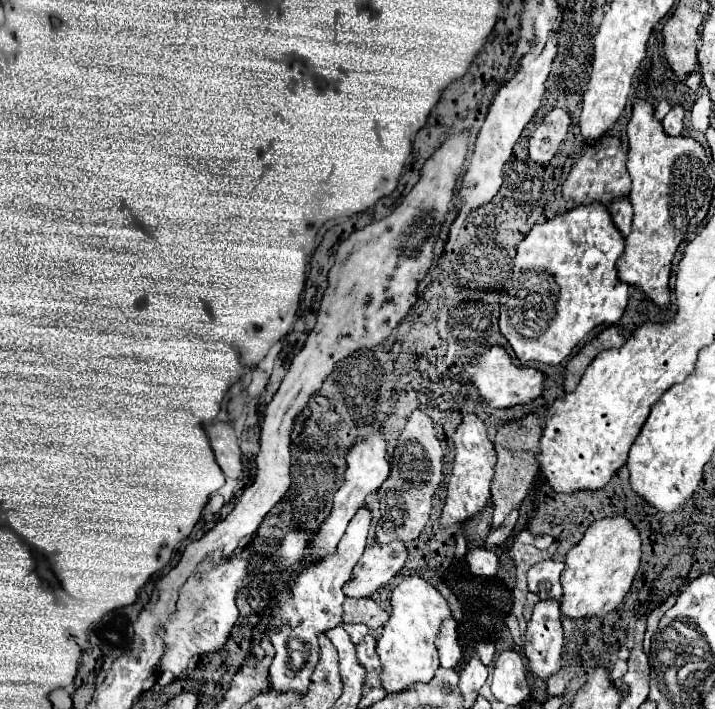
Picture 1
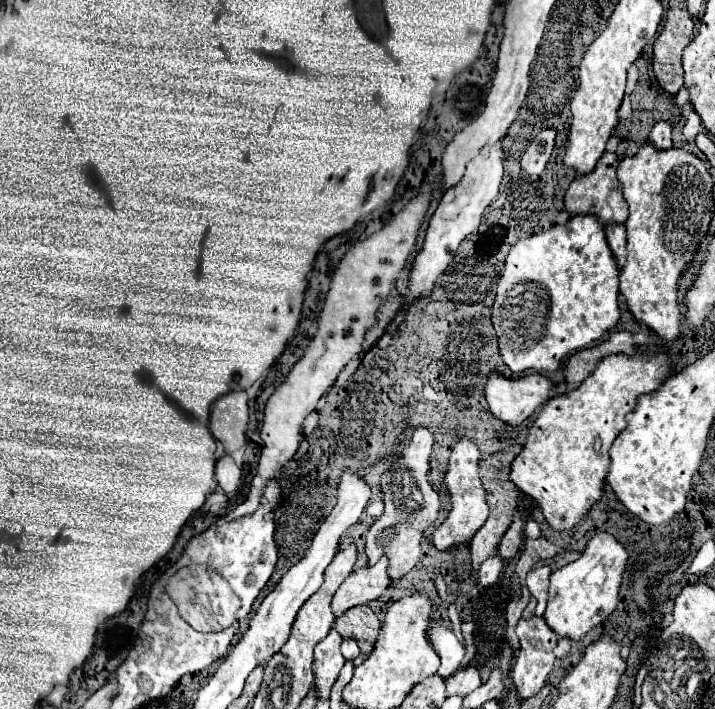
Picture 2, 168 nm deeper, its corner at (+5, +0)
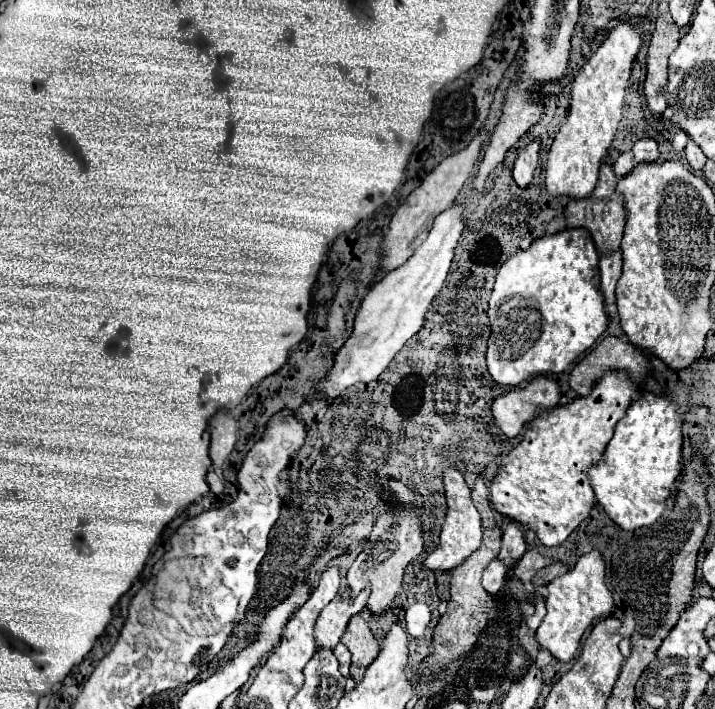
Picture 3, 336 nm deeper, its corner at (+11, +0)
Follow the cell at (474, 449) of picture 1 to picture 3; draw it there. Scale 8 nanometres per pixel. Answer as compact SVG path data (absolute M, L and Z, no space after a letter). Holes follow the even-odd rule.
M454 467L444 471L444 487L446 487L448 513L446 513L446 519L444 519L444 525L442 525L438 547L422 563L422 569L426 573L452 571L454 567L464 563L464 559L468 559L480 547L480 539L482 539L480 515L478 515L478 511L476 511L476 507L474 507L474 503L470 499L470 489L468 489L464 477Z

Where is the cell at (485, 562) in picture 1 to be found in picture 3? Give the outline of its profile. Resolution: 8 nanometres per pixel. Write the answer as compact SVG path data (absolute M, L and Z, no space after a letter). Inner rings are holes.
M494 559L494 561L484 569L484 573L482 573L482 587L494 596L504 587L506 577L508 577L506 565L504 565L502 561Z

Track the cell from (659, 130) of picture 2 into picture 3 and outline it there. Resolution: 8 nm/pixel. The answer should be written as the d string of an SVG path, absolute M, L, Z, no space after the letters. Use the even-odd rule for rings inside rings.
M640 139L634 147L632 147L632 155L634 155L634 163L640 165L640 163L654 163L660 153L658 153L658 145L654 139Z

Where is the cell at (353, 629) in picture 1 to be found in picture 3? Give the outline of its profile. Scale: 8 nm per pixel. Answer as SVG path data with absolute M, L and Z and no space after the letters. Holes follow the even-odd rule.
M340 643L340 645L334 649L334 655L336 655L338 663L340 663L340 673L342 673L344 677L348 677L348 667L350 667L350 651L348 651L348 647L346 647L344 643Z

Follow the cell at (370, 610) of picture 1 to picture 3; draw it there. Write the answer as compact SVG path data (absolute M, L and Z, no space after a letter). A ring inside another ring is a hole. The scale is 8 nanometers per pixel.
M356 615L352 619L352 623L348 623L348 631L344 633L342 643L350 649L352 653L352 665L350 665L350 677L354 679L354 683L358 685L364 679L364 673L368 669L368 665L376 659L376 655L380 653L378 641L374 639L368 621L360 615Z

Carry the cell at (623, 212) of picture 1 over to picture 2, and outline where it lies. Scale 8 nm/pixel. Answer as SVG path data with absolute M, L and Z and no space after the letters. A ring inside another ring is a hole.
M612 223L606 227L606 239L608 245L618 261L618 267L622 267L622 263L626 261L626 227L624 223Z

